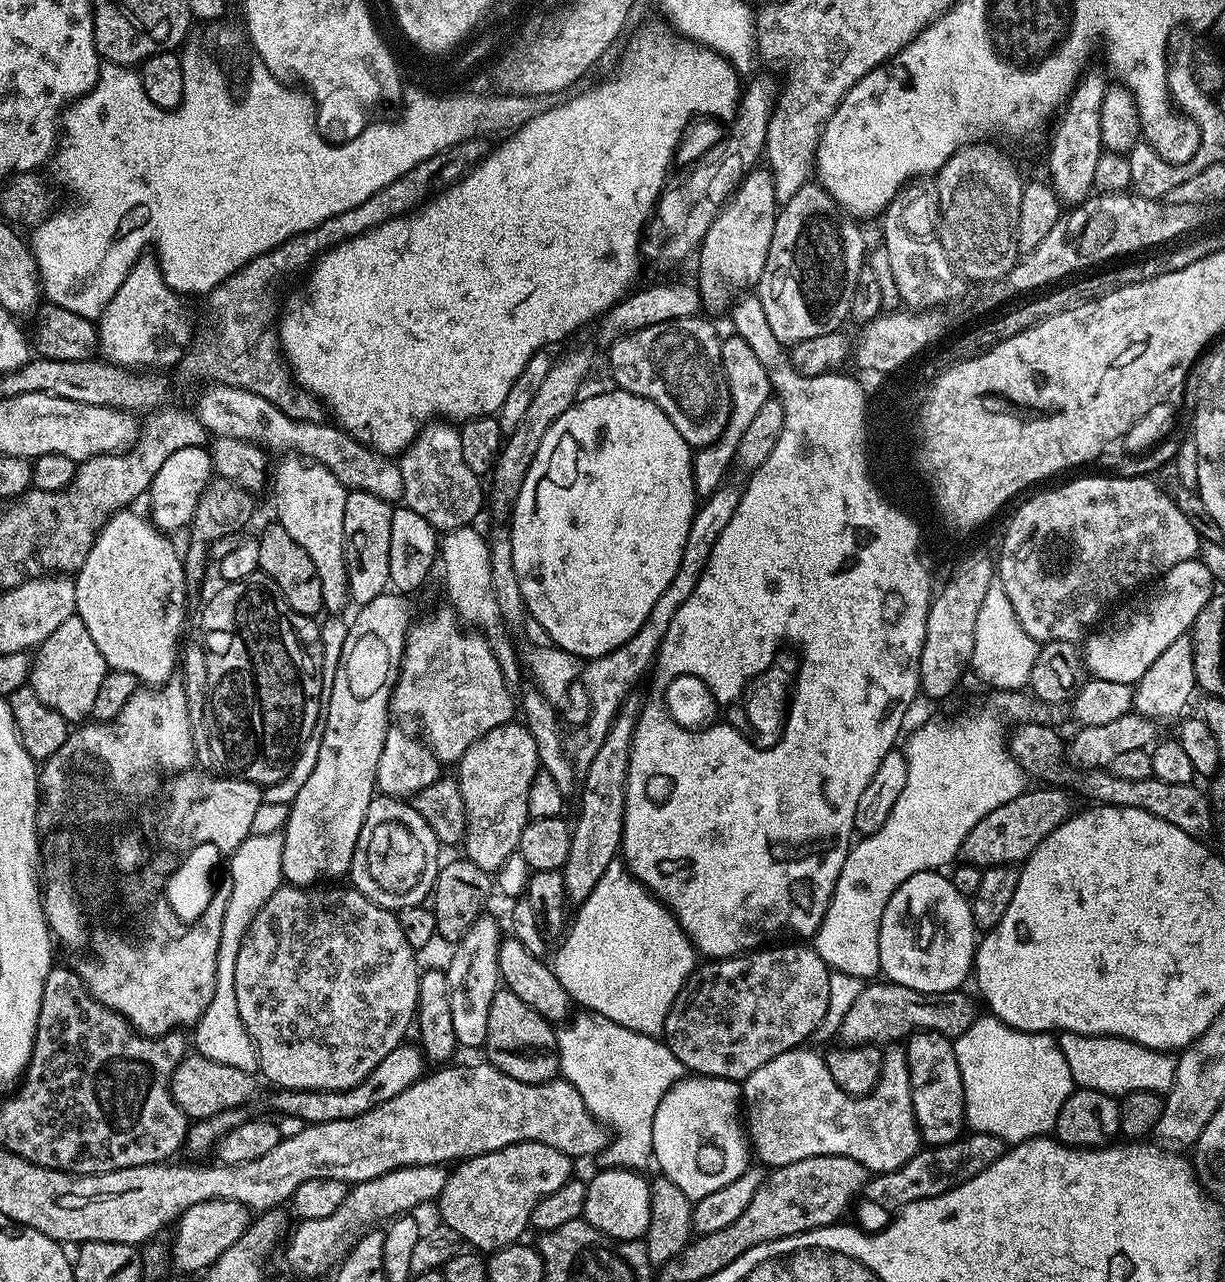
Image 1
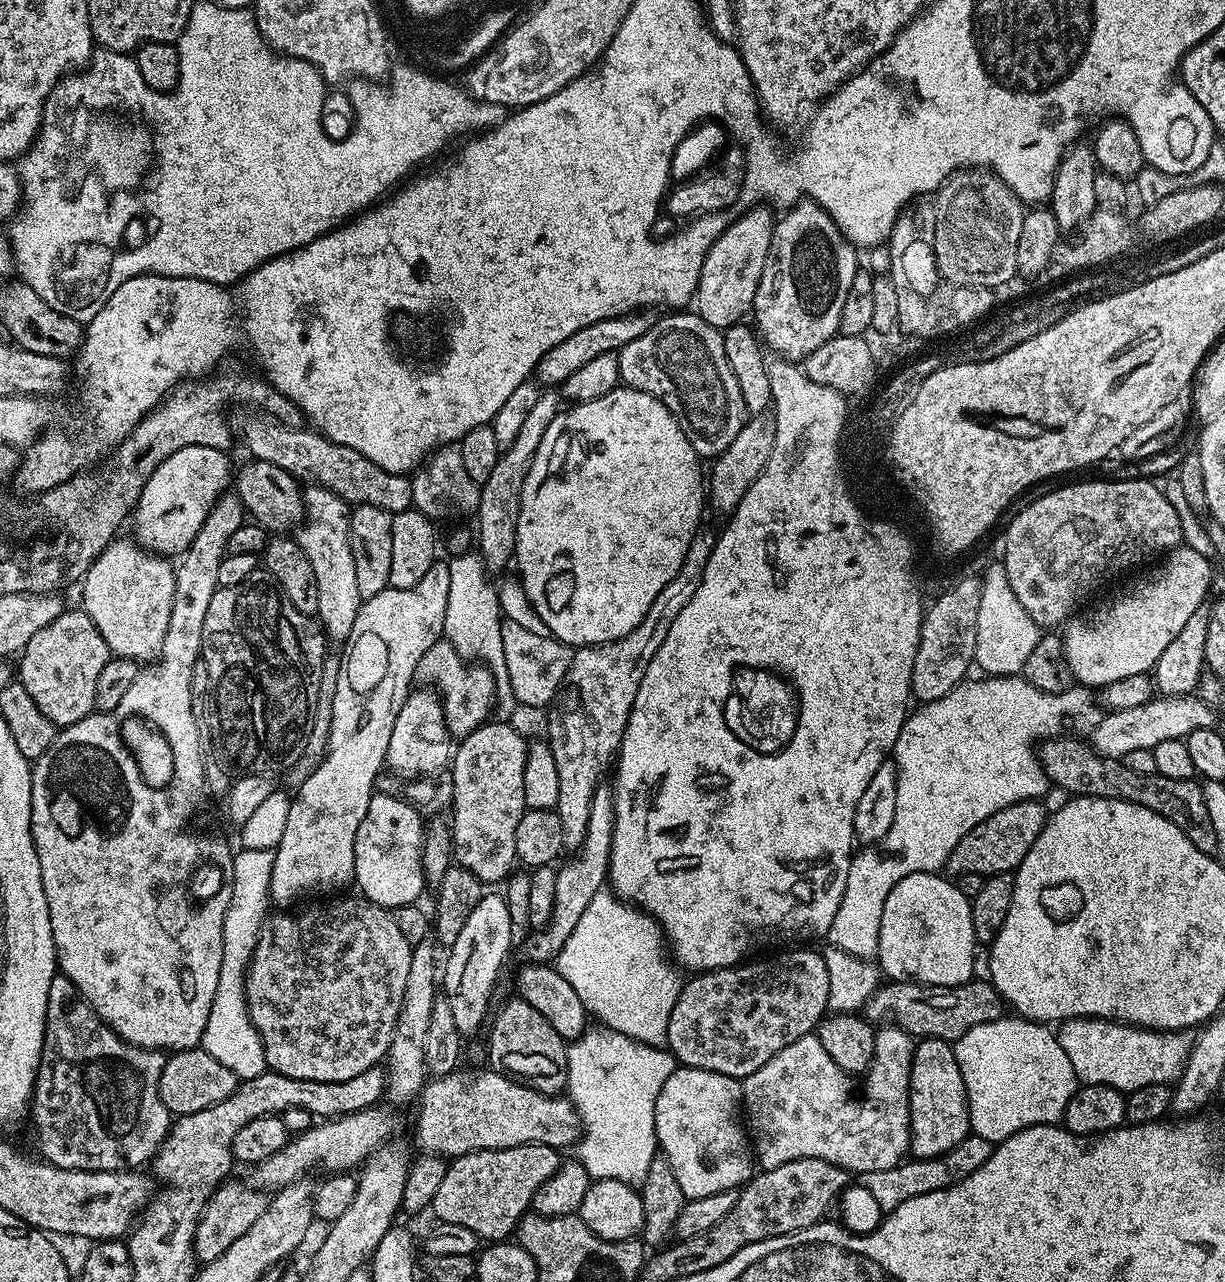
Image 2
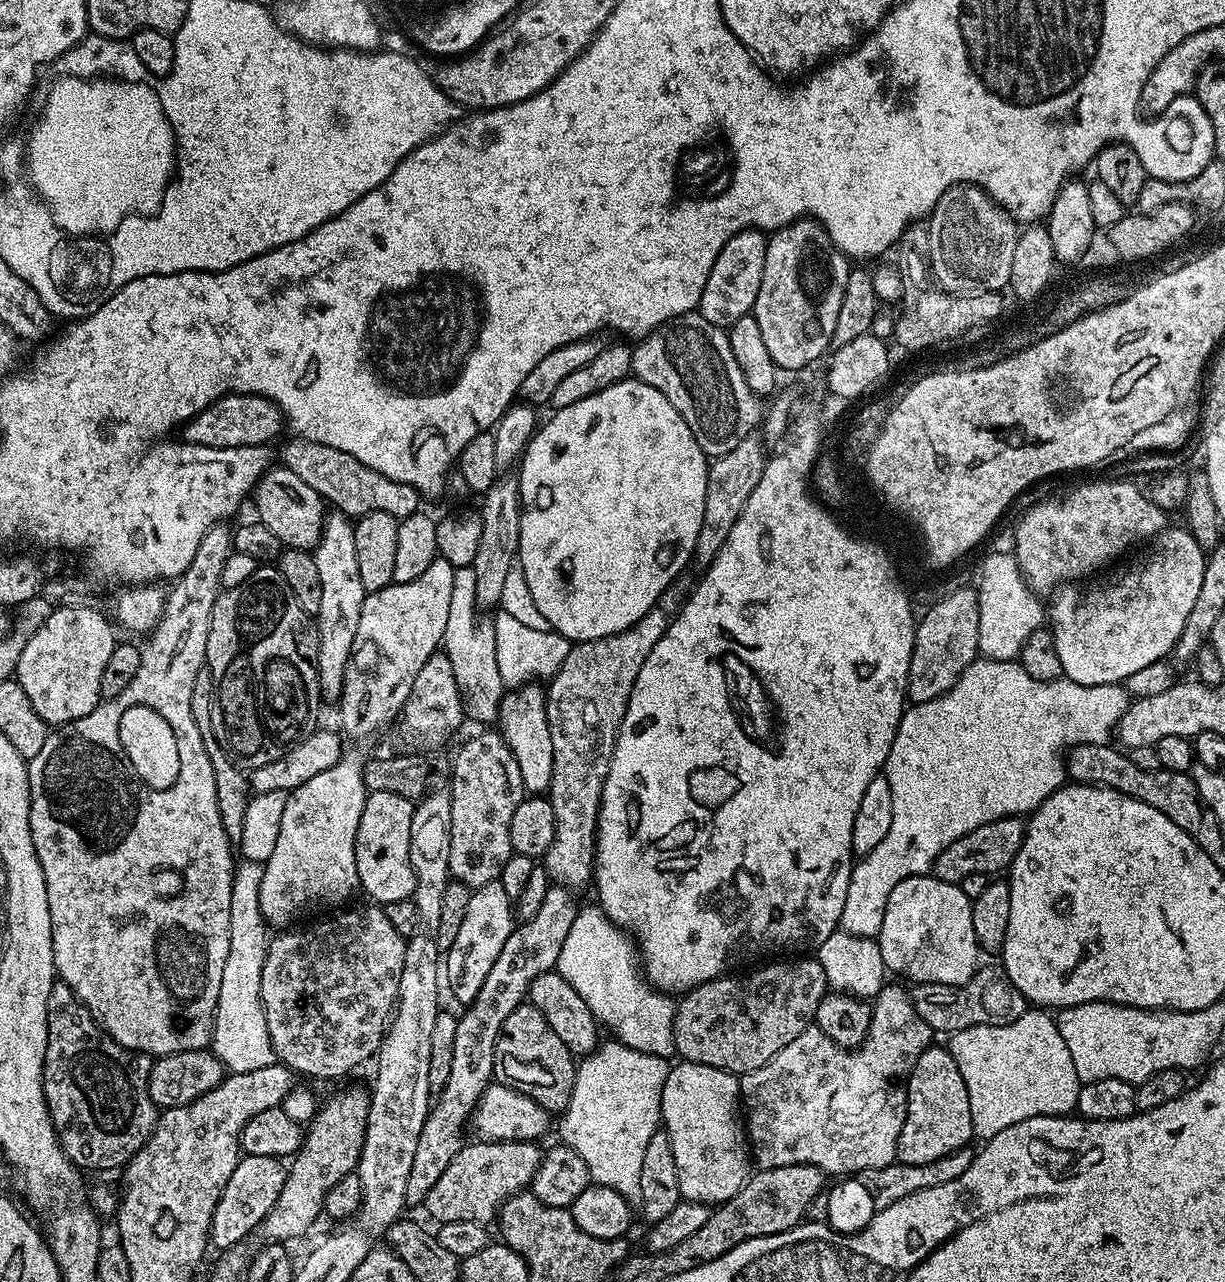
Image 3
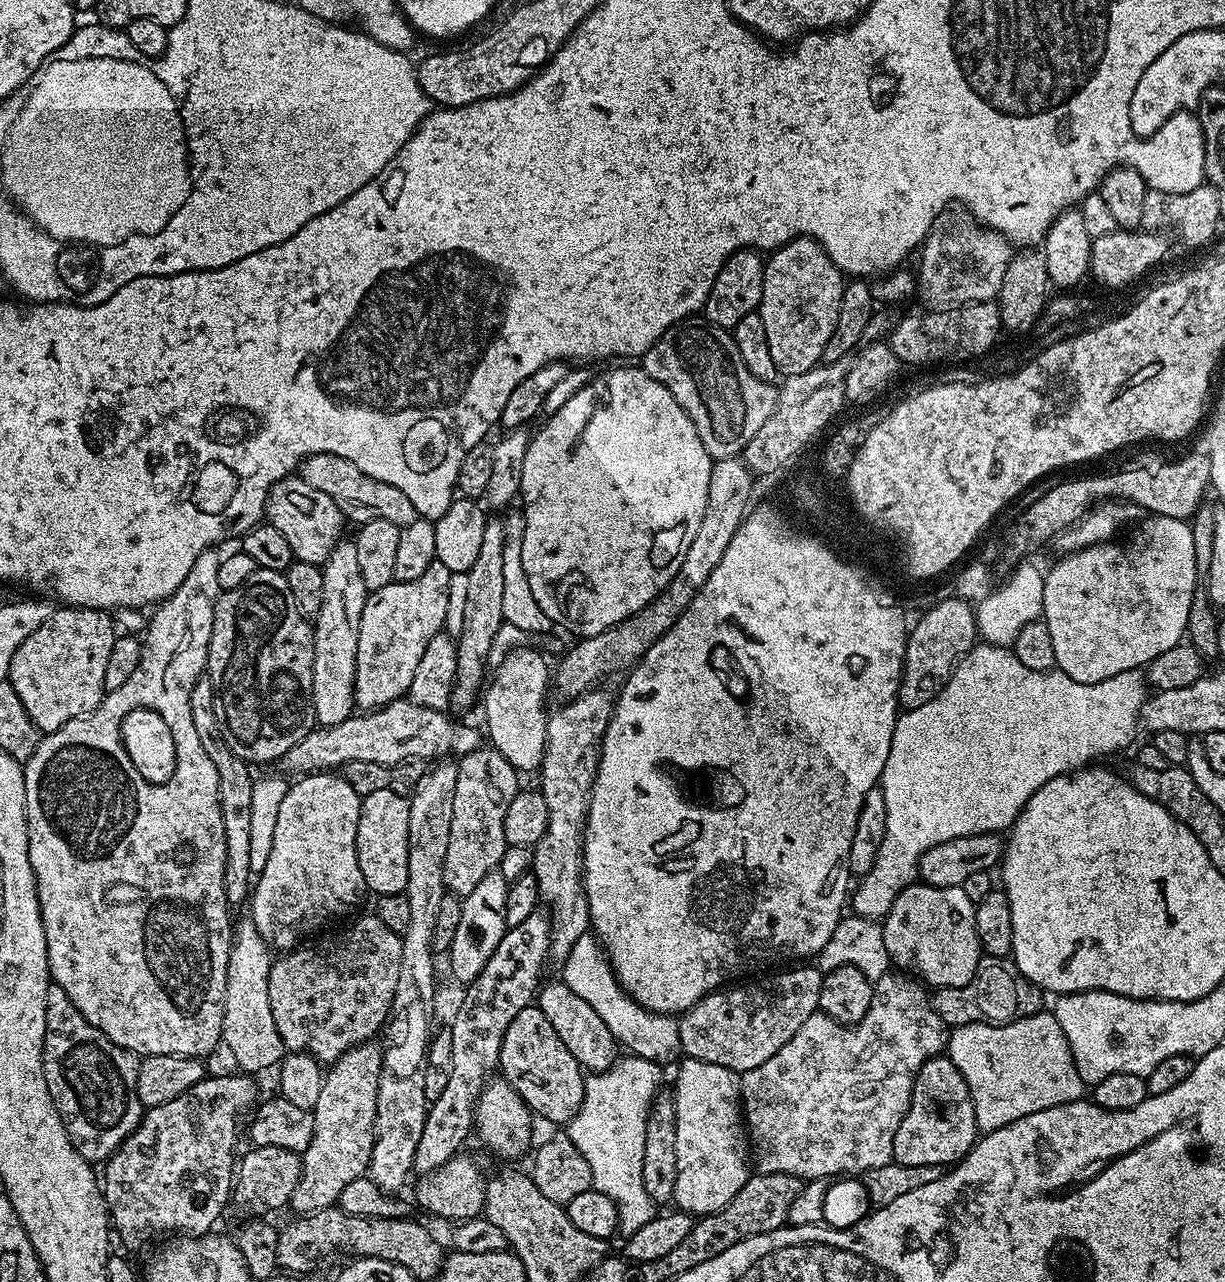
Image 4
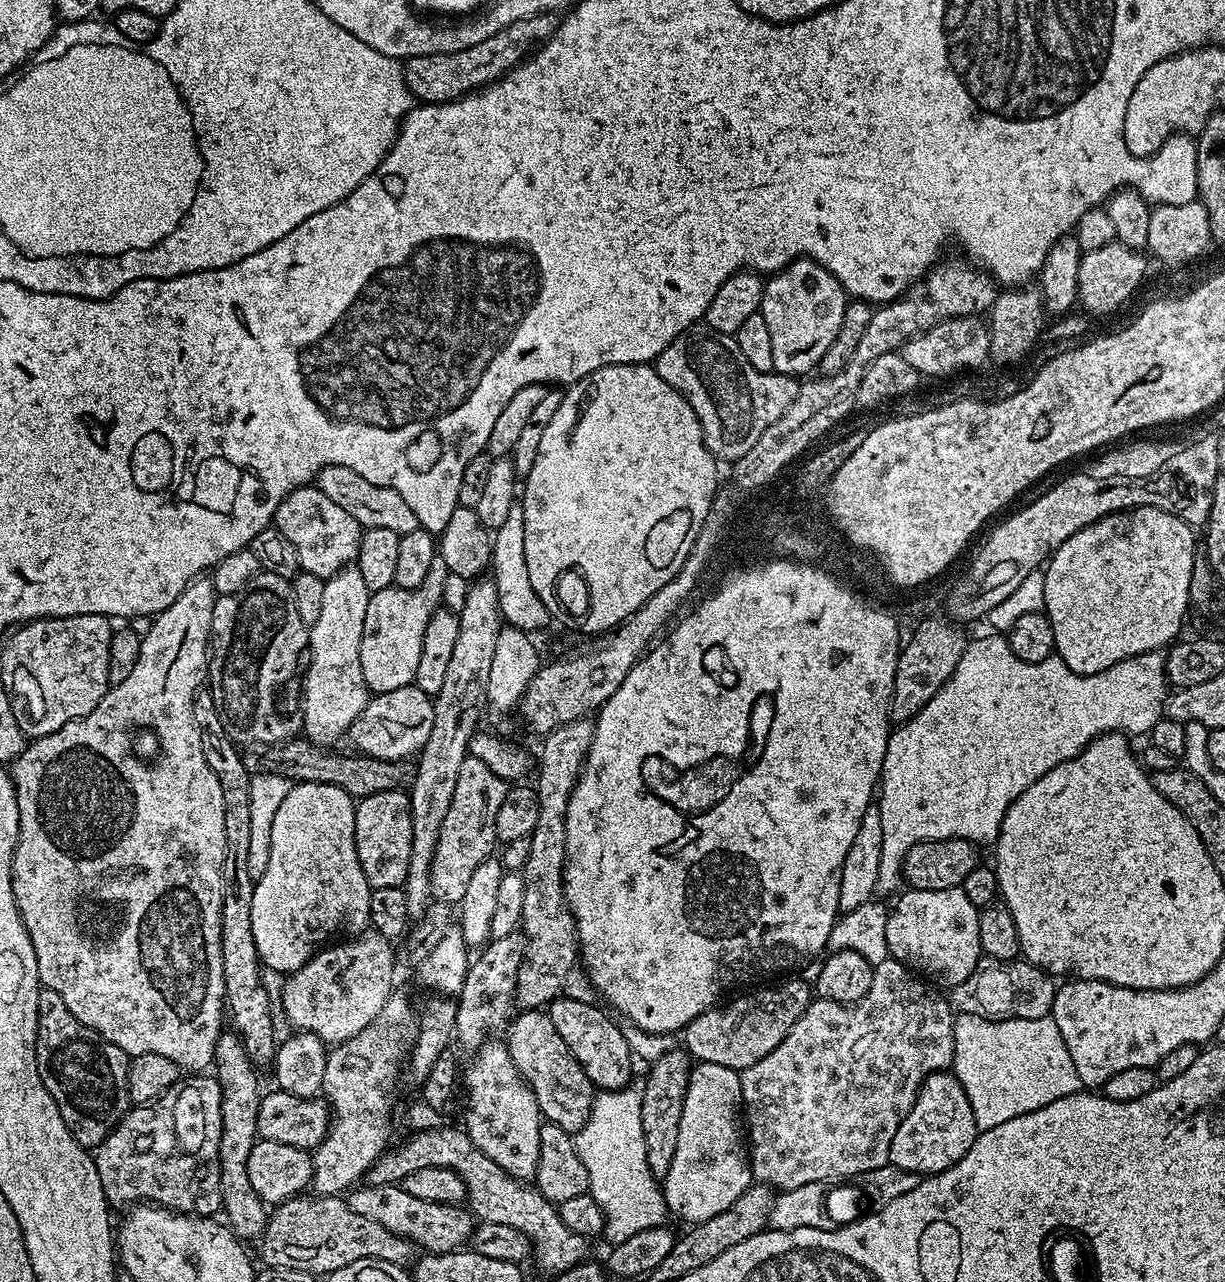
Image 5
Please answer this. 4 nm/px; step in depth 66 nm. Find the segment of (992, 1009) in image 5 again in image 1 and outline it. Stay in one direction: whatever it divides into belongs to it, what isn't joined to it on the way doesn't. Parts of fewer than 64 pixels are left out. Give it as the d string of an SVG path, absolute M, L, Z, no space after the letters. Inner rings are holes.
M891 982L865 983L854 1006L850 1006L846 1018L842 1018L838 1036L848 1046L875 1044L888 1046L903 1041L914 1032L937 1032L949 1038L961 1036L978 1018L977 1001L967 996L967 991L919 992Z

